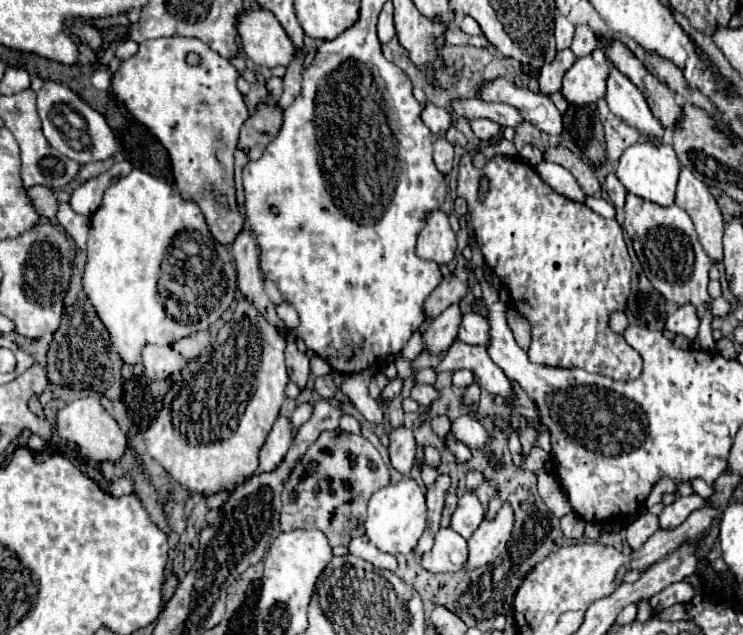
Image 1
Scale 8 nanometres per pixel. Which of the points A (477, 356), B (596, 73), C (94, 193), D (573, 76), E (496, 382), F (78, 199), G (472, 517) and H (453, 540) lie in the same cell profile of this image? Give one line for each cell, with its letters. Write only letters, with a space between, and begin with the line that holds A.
A E
B D
C F
G
H

